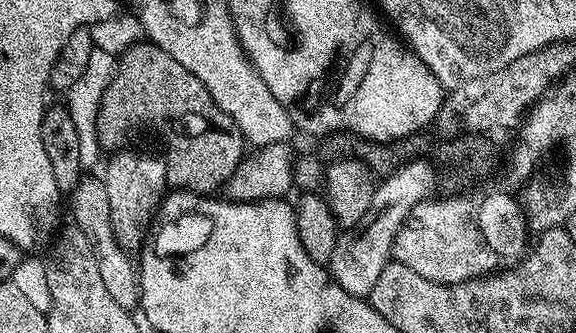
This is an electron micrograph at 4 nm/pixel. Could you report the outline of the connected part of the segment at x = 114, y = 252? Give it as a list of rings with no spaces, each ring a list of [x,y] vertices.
[[[90,174],[83,175],[82,181],[74,187],[74,191],[69,193],[68,208],[74,215],[73,227],[79,228],[88,238],[92,246],[92,254],[96,254],[96,266],[100,270],[100,278],[104,282],[104,287],[108,290],[114,301],[127,310],[134,310],[139,307],[142,299],[142,285],[138,283],[139,265],[132,261],[131,253],[126,252],[116,242],[116,234],[112,230],[112,210],[108,206],[108,190],[105,179],[98,180]]]

